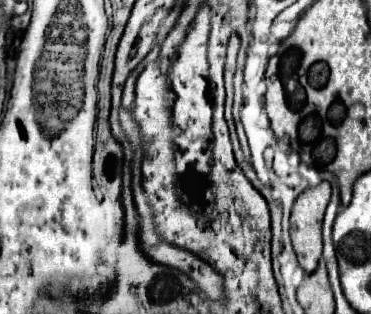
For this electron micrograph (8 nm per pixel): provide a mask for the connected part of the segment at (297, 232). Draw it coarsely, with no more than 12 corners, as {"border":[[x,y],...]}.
{"border":[[330,184],[302,192],[290,238],[306,274],[322,256],[322,218]]}

